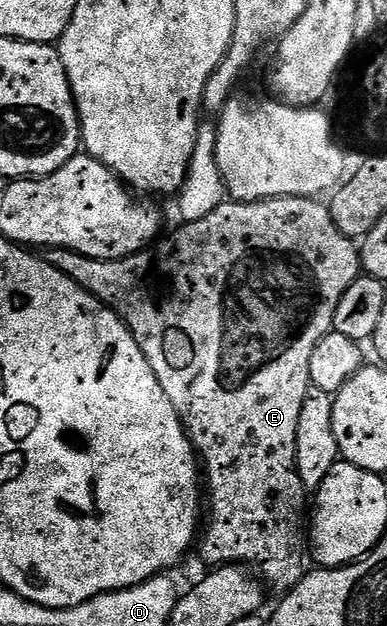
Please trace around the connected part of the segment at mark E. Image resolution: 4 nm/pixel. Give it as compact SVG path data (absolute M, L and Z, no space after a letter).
M266 198L260 202L236 202L234 200L224 200L222 204L213 212L209 212L209 216L205 216L201 220L193 220L192 222L183 222L180 230L175 230L171 235L160 237L158 241L147 247L146 250L139 251L138 254L130 254L128 258L110 258L109 260L101 260L100 258L90 258L84 254L78 254L72 250L52 250L48 249L45 254L45 261L50 266L57 268L65 276L69 276L80 286L81 289L89 291L98 302L104 302L108 308L117 315L122 322L131 329L131 334L137 340L137 344L141 348L141 352L145 356L145 360L149 360L149 368L153 368L153 372L157 376L157 380L161 384L161 388L165 388L165 396L169 396L169 404L173 404L173 408L179 413L179 419L183 421L183 427L187 430L187 435L191 437L191 442L195 445L195 453L201 459L202 465L205 467L205 490L211 493L211 523L204 525L201 530L201 537L197 542L197 551L208 562L208 567L218 568L221 566L229 566L232 564L248 564L247 562L255 562L253 567L254 573L268 587L271 586L278 592L286 592L292 590L295 585L303 578L305 567L303 567L303 556L308 553L308 531L305 527L309 522L308 506L309 494L303 488L303 481L297 472L297 460L295 459L295 449L297 448L297 424L301 420L301 404L305 404L305 392L311 389L311 377L309 376L309 360L313 356L313 348L317 348L317 344L321 344L321 340L326 334L332 333L333 316L337 312L337 304L341 304L341 296L345 296L345 292L349 288L349 284L356 282L361 276L361 250L352 239L347 238L339 231L337 224L333 224L333 216L330 209L326 205L323 206L322 201L315 198Z

